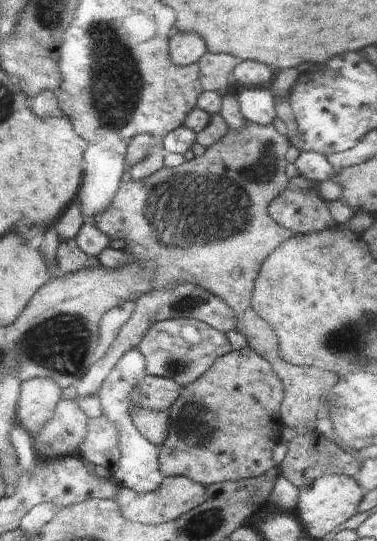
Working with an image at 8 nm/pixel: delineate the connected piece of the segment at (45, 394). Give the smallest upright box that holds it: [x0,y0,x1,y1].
[17,378,62,436]

